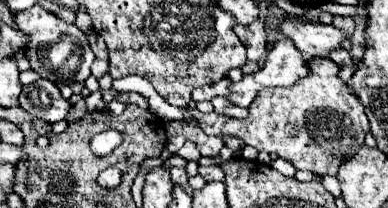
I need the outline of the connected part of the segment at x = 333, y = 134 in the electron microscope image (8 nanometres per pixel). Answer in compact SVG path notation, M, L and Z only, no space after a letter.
M314 57L308 61L312 71L308 77L300 79L292 87L270 87L262 89L258 97L252 101L250 115L246 119L230 119L218 113L202 115L198 109L178 109L166 103L152 85L144 77L130 75L118 81L112 81L112 89L116 91L136 91L144 95L150 103L150 111L156 113L162 121L176 121L194 117L202 131L208 135L236 135L246 145L252 145L258 151L276 153L278 157L290 161L296 169L310 169L320 175L336 175L340 163L344 163L344 145L362 143L364 135L370 131L368 117L364 113L364 105L350 91L350 87L340 81L338 65L328 57Z

